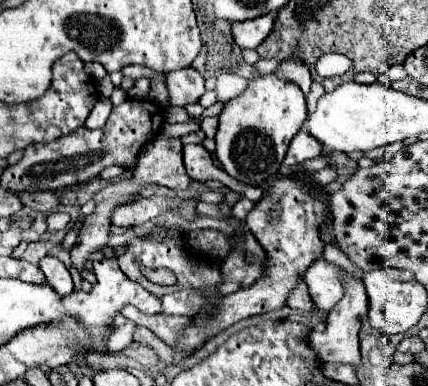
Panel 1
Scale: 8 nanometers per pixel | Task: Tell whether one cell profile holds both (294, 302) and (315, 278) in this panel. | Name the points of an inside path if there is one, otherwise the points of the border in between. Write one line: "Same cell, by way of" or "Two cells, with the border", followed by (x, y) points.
Two cells, with the border (302, 278), (302, 280), (307, 284), (309, 295), (311, 296), (313, 303), (315, 304), (315, 311)

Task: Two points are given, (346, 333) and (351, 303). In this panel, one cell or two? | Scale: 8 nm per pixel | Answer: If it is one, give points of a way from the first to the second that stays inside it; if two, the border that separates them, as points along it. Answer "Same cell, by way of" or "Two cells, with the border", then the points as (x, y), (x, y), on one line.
Same cell, by way of (347, 317)

